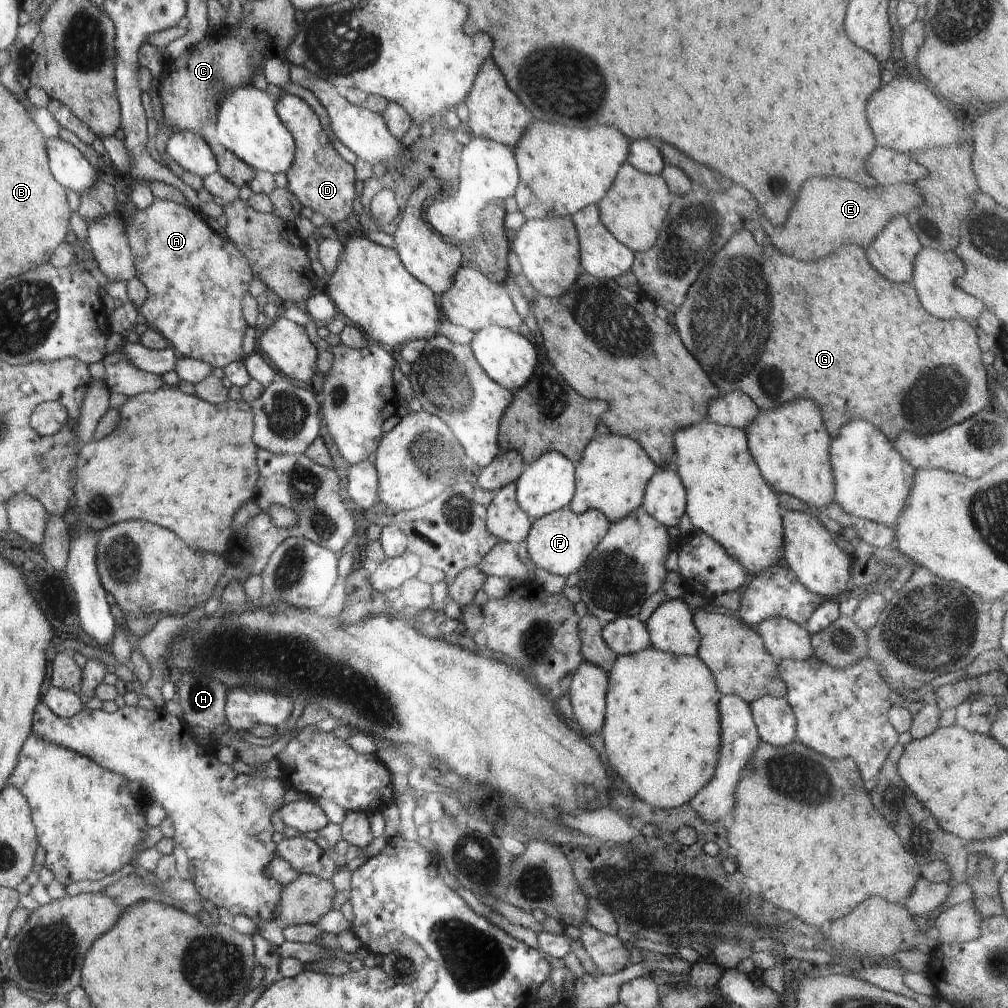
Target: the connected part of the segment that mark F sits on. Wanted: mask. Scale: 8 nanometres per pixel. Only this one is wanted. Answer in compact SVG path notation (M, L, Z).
M569 506L532 520L528 536L526 537L531 562L536 567L543 568L552 574L568 577L572 572L580 570L580 567L587 561L595 546L606 536L610 525L611 522L607 519L607 516L600 510L588 509L584 514L577 515L572 512Z

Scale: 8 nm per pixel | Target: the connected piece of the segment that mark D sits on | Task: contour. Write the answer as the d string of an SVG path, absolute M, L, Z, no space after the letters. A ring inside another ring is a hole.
M285 94L278 98L276 110L279 119L290 131L295 140L295 162L286 172L287 189L300 201L302 206L308 206L313 212L326 216L330 223L348 224L354 221L353 203L356 198L354 184L357 174L355 167L345 161L320 125L314 110L300 97Z

